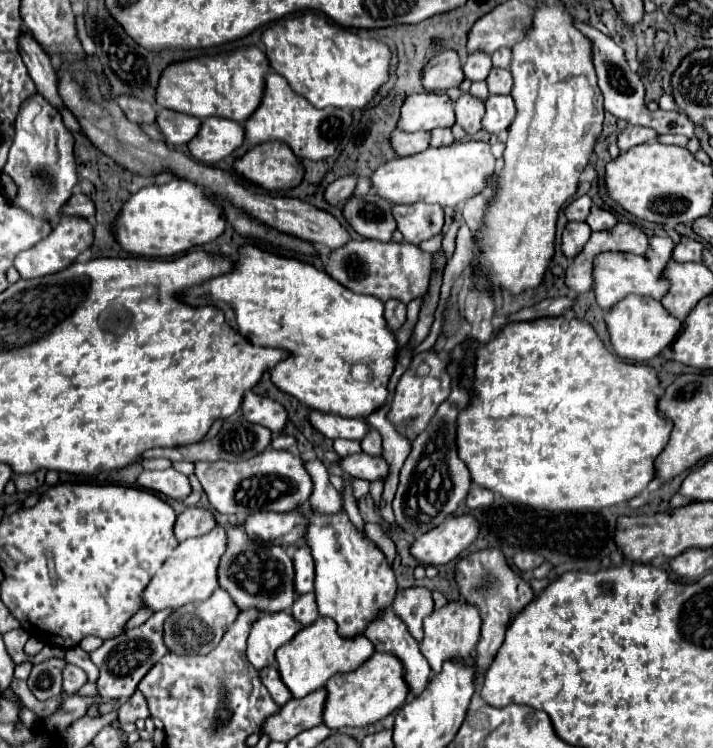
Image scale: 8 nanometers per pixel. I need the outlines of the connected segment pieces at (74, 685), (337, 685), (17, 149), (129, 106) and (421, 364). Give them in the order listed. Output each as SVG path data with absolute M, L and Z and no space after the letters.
M65 663L65 669L63 669L63 691L69 693L69 695L75 695L85 683L87 683L85 671L75 667L75 665L71 665L71 663Z
M375 653L355 673L331 677L325 689L327 689L327 701L325 701L323 719L325 725L333 731L345 725L363 727L381 721L397 707L401 707L409 697L409 687L405 685L405 669L401 669L401 661L397 661L397 657L389 657L389 653Z
M35 93L29 101L25 101L25 105L21 105L15 121L15 139L9 151L9 161L1 171L9 173L19 187L15 205L35 217L47 219L55 227L59 211L71 197L71 189L77 183L77 171L73 159L73 135L63 125L61 113L41 93Z
M123 95L117 97L117 103L123 109L123 113L127 115L127 119L133 121L133 123L153 125L155 119L157 119L157 111L151 103L145 103L145 101L139 101L139 99L129 99L129 97L123 97Z
M425 351L413 357L409 369L403 373L403 377L399 379L399 385L395 389L393 395L393 403L391 403L391 411L387 413L387 419L391 421L391 425L409 439L409 443L413 441L413 437L417 433L421 433L423 429L427 429L429 421L433 419L437 407L449 397L451 393L451 375L449 375L449 359L443 361L439 359L437 353L433 351Z

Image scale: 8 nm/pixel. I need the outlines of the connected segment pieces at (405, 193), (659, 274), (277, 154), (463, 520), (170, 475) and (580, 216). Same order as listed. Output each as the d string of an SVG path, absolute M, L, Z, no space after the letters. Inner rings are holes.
M463 141L463 143L453 143L453 145L437 147L437 149L429 147L425 153L417 153L411 157L397 157L393 161L387 161L373 171L371 187L381 199L393 205L413 205L417 201L425 201L425 203L437 203L441 207L457 207L457 205L467 203L475 193L485 189L487 177L493 175L493 169L495 169L495 157L493 153L489 153L487 143Z
M653 237L649 241L649 249L645 255L633 255L633 253L603 253L595 261L595 297L603 311L613 309L623 297L627 295L643 295L661 301L663 295L669 291L669 281L665 279L663 271L671 259L673 253L673 241L669 237Z
M281 141L261 143L239 157L233 169L247 181L267 191L287 191L303 181L303 165L289 145Z
M447 517L441 525L413 541L411 557L419 565L445 565L459 557L475 541L477 533L479 527L473 517Z
M173 467L165 471L143 471L137 477L137 483L143 489L157 491L169 499L185 499L191 493L189 479L183 473L177 473Z
M583 195L565 207L565 217L567 221L585 221L589 209L591 209L591 199L589 195Z

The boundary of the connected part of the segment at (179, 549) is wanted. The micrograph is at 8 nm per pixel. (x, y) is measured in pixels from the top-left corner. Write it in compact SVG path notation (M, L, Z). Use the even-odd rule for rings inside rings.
M217 525L211 533L187 539L175 547L171 557L161 565L161 569L155 573L153 581L145 587L145 593L141 595L143 607L151 611L161 609L177 609L187 603L205 601L211 597L211 593L219 587L217 585L217 563L221 553L225 553L225 527Z

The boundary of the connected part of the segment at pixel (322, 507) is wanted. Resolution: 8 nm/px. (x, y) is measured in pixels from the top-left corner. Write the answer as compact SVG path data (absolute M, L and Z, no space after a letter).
M315 457L315 459L305 463L305 469L313 481L313 493L309 497L309 505L317 513L339 513L339 511L343 511L341 497L335 491L335 487L329 483L329 473L327 473L325 465Z

